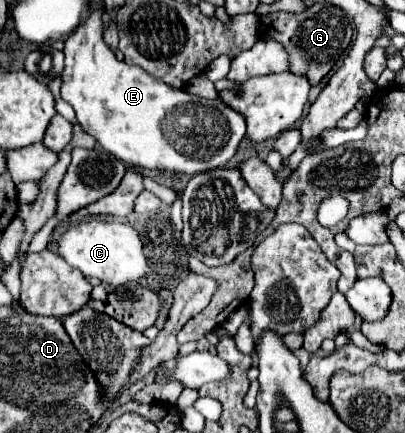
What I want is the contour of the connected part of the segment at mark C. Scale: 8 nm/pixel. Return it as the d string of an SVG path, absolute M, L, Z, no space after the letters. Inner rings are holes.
M84 220L64 232L58 244L58 254L66 258L70 266L78 268L84 276L96 276L112 288L126 288L130 284L142 282L148 276L144 244L132 226L122 222Z

